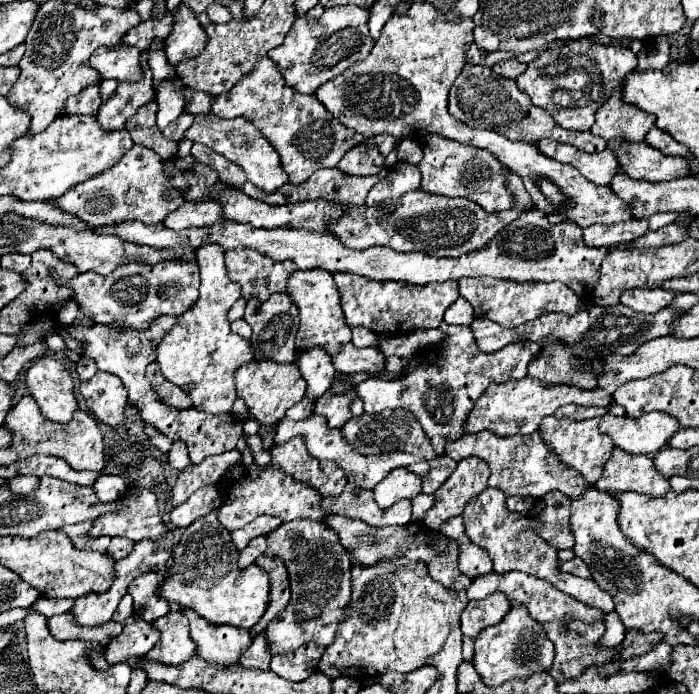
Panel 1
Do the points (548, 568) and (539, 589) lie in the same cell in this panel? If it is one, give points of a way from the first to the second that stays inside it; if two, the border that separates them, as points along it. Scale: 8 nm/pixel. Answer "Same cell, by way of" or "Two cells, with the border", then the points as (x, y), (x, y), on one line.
Two cells, with the border (493, 570), (501, 574), (513, 570), (523, 571), (528, 575), (538, 577), (538, 579), (545, 579), (556, 589), (591, 607)

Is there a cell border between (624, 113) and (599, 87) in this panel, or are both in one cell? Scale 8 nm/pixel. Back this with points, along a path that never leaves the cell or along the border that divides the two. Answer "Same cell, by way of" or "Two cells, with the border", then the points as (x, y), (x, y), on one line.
Two cells, with the border (590, 130), (595, 123), (598, 109), (610, 99), (612, 91), (616, 87), (623, 85)

